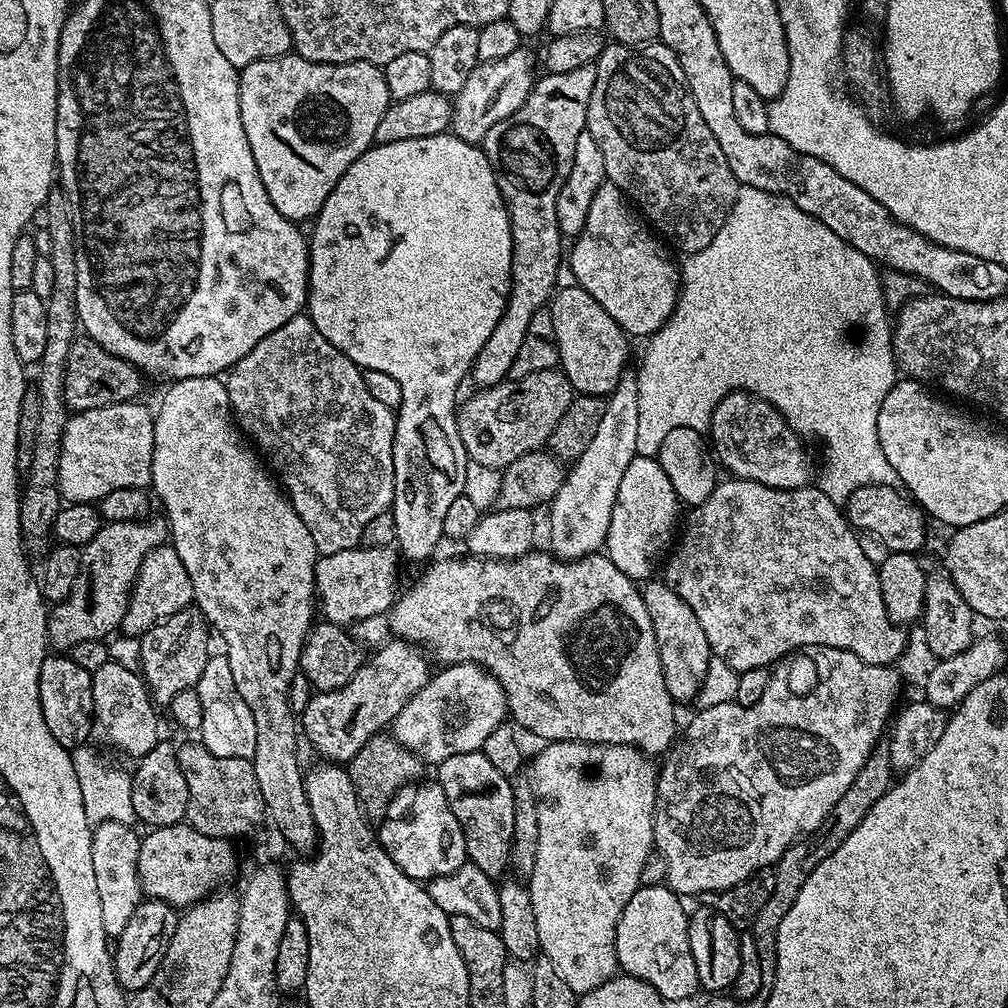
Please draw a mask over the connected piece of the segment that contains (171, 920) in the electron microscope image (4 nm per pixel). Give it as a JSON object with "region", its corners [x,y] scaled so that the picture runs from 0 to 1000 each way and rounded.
{"region":[[[140,892],[129,915],[125,915],[121,927],[113,933],[111,961],[115,963],[115,972],[124,985],[141,982],[149,974],[149,970],[153,970],[163,949],[163,940],[169,935],[178,914],[176,902],[170,901],[165,895]]]}

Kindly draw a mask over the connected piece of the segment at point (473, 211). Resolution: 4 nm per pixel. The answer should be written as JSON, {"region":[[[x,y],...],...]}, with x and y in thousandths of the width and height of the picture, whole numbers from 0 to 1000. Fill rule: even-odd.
{"region":[[[441,133],[427,137],[407,137],[403,141],[373,143],[364,147],[347,165],[347,169],[343,169],[343,173],[335,177],[335,185],[327,188],[327,196],[323,196],[310,224],[310,234],[308,230],[306,238],[305,313],[309,313],[312,323],[315,325],[315,331],[319,331],[319,335],[323,335],[327,343],[339,347],[339,351],[343,351],[347,359],[351,359],[358,367],[362,365],[379,367],[379,371],[387,371],[387,375],[395,379],[399,387],[399,399],[396,405],[392,406],[391,494],[387,505],[393,523],[392,543],[402,557],[428,557],[429,547],[436,542],[437,536],[441,535],[438,517],[442,514],[442,506],[450,499],[450,494],[460,491],[462,482],[465,455],[458,442],[458,435],[454,431],[452,388],[455,387],[456,380],[467,370],[470,355],[474,355],[474,347],[482,343],[482,335],[486,335],[490,323],[494,323],[494,315],[498,315],[506,292],[508,225],[504,215],[504,205],[500,203],[500,197],[494,188],[494,181],[490,177],[490,169],[479,146],[458,141],[458,137]]]}

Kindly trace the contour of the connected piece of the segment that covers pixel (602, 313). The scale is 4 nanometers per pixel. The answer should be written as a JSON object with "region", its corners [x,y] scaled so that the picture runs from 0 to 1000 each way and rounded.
{"region":[[[573,284],[555,287],[546,299],[546,309],[550,315],[550,335],[556,352],[555,364],[567,381],[568,390],[602,395],[624,364],[624,334],[613,323],[613,319],[609,319],[609,315],[605,315],[605,312],[601,312],[601,308],[597,308],[597,304],[593,304],[593,300],[589,300],[589,296]]]}

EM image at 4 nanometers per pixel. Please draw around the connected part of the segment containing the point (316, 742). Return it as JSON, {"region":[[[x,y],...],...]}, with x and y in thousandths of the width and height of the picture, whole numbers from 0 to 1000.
{"region":[[[386,634],[382,643],[366,650],[361,659],[351,669],[343,681],[332,683],[326,687],[313,687],[304,700],[304,704],[297,707],[296,718],[300,723],[300,730],[310,737],[316,753],[338,760],[367,736],[367,732],[378,729],[388,719],[391,712],[423,681],[427,670],[427,655],[414,640],[404,635]]]}

